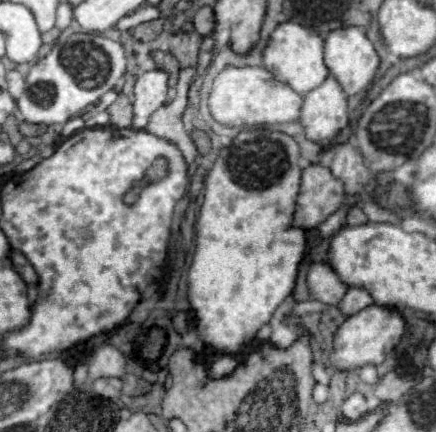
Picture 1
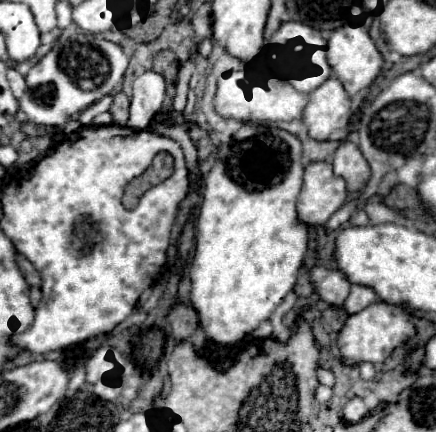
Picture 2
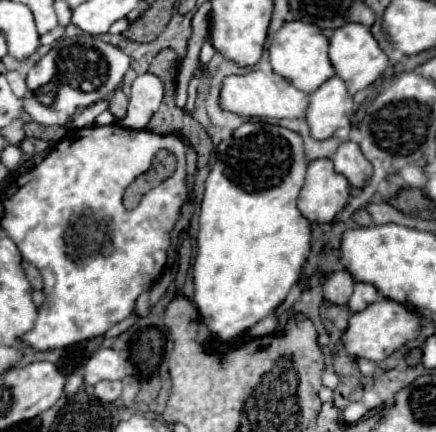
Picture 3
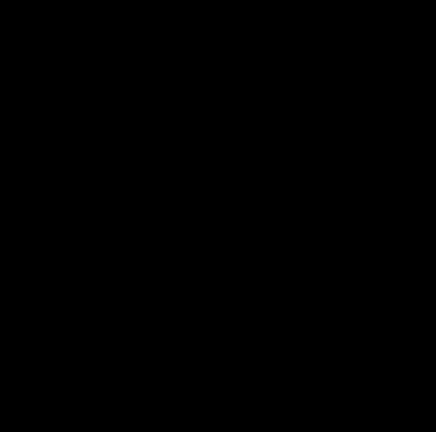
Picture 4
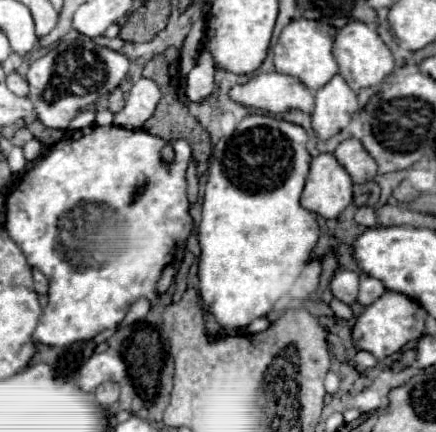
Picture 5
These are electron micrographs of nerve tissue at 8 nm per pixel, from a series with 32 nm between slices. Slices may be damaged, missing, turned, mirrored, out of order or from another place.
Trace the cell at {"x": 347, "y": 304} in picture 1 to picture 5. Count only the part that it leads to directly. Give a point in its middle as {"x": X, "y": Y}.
{"x": 371, "y": 289}

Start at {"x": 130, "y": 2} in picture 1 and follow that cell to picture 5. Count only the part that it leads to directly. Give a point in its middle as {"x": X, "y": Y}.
{"x": 93, "y": 18}

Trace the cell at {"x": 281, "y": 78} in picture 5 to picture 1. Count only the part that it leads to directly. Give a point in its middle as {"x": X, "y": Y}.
{"x": 252, "y": 98}

